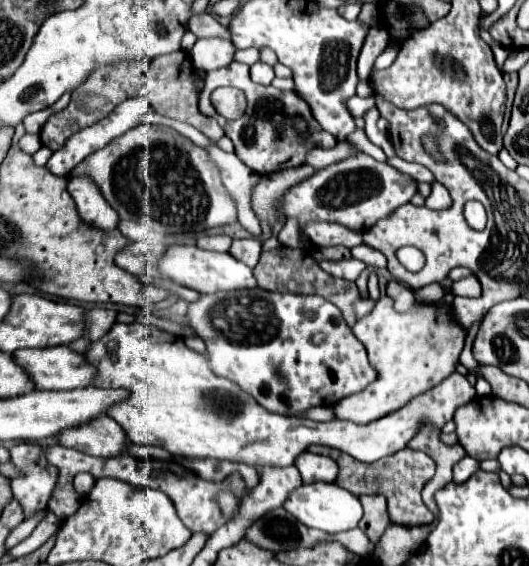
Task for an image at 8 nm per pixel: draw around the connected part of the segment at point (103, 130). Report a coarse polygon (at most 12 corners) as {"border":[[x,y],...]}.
{"border":[[144,97],[122,101],[108,117],[58,149],[48,169],[68,173],[90,153],[140,123],[166,125],[206,147],[192,125],[156,115]]}

